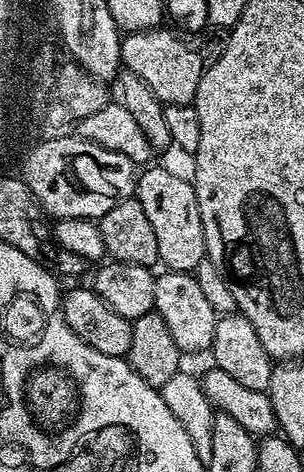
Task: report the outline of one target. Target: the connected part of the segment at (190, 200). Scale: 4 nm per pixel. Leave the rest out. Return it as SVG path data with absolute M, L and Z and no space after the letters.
M143 168L137 174L136 199L144 207L148 223L152 223L159 262L171 273L193 273L198 264L207 260L204 223L200 219L193 180L185 181L170 169L154 168Z

